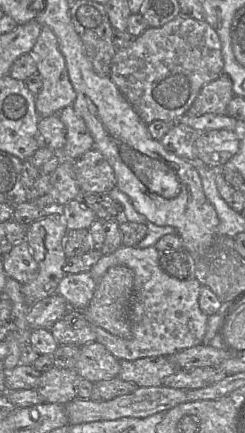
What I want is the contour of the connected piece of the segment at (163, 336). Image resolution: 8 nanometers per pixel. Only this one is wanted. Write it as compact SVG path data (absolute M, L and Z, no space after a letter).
M122 245L113 253L102 255L91 268L90 273L96 285L110 267L117 265L126 266L133 272L133 289L128 310L132 336L123 339L92 325L97 342L104 345L119 361L151 356L171 357L180 350L203 343L208 315L199 307L201 284L196 279L178 280L164 273L159 266L159 251L155 246L139 248Z

